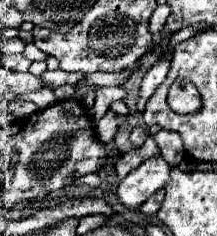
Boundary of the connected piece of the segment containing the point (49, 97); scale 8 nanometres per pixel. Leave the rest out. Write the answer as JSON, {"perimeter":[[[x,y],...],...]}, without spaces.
{"perimeter":[[[43,89],[43,91],[35,91],[35,93],[31,93],[31,95],[21,95],[19,97],[21,101],[33,101],[37,107],[41,107],[41,109],[45,109],[45,107],[49,107],[49,105],[53,105],[55,101],[57,101],[57,97],[55,97],[55,93],[51,91],[51,89]]]}

